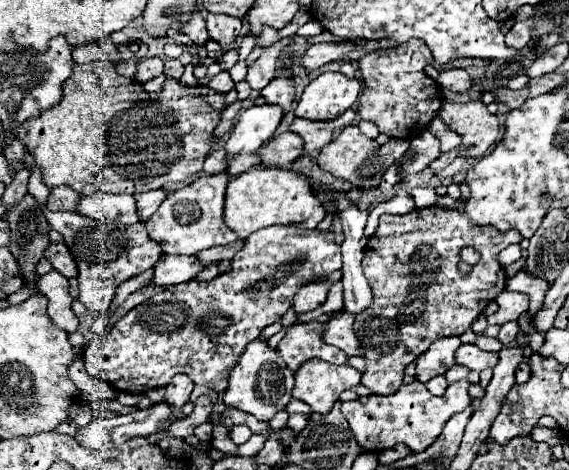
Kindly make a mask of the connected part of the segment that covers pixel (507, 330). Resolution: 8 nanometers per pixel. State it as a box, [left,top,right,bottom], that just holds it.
[497,323,517,345]

